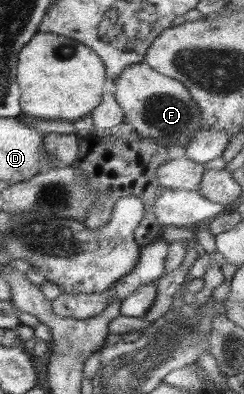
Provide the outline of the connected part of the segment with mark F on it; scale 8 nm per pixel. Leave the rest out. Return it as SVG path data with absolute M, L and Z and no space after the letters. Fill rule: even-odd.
M144 62L128 64L114 78L114 99L123 111L124 120L140 137L150 139L167 147L184 144L200 128L197 105L186 88L172 78L153 70Z

